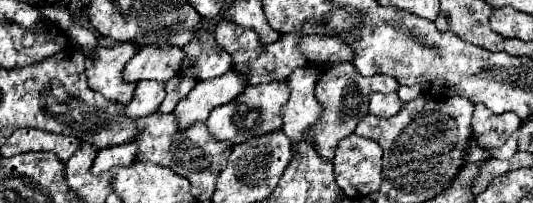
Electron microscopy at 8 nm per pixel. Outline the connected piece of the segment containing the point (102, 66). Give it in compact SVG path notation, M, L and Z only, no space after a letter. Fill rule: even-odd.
M119 42L115 46L97 46L91 50L85 58L85 76L89 88L101 92L109 100L129 104L135 84L123 82L121 72L135 52L137 46L129 46L129 42Z

